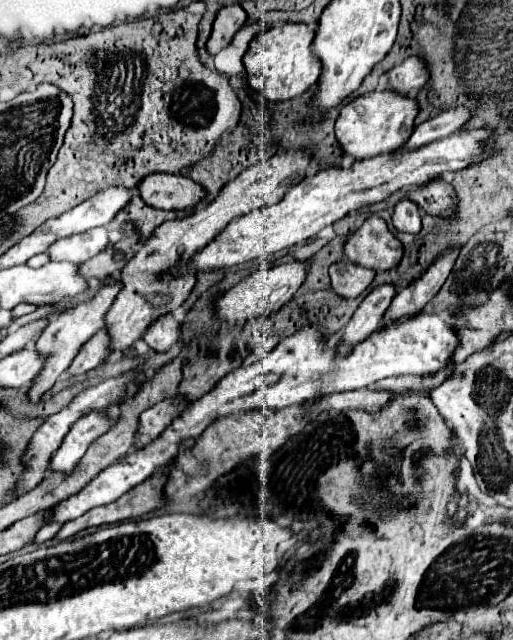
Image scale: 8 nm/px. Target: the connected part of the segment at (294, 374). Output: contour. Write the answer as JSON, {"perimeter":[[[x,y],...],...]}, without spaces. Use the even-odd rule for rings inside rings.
{"perimeter":[[[419,313],[415,317],[401,319],[387,329],[375,331],[369,339],[359,343],[345,359],[335,359],[335,345],[321,343],[319,327],[303,327],[295,335],[283,339],[271,353],[263,357],[263,361],[255,361],[247,367],[241,365],[229,375],[225,375],[205,397],[193,401],[155,441],[151,441],[143,449],[137,449],[135,453],[129,453],[123,461],[109,465],[93,479],[93,483],[89,483],[89,487],[85,485],[77,495],[71,495],[69,499],[57,503],[57,507],[51,507],[49,511],[53,511],[53,515],[49,515],[45,523],[67,523],[91,511],[93,507],[107,505],[119,499],[123,493],[143,483],[159,467],[173,461],[185,439],[199,437],[219,417],[239,415],[263,407],[279,411],[283,407],[297,405],[317,395],[363,389],[391,375],[435,375],[451,365],[451,357],[457,349],[457,343],[461,343],[461,339],[457,339],[453,323],[439,315]]]}

